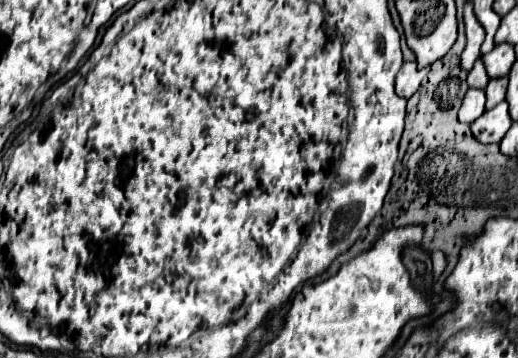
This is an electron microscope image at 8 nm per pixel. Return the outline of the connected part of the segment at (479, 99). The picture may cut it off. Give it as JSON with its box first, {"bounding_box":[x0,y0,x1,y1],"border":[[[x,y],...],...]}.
{"bounding_box":[459,88,485,124],"border":[[[469,88],[467,94],[465,94],[465,98],[463,98],[463,104],[459,108],[459,120],[471,124],[483,112],[485,112],[485,92],[477,90],[477,88]]]}

